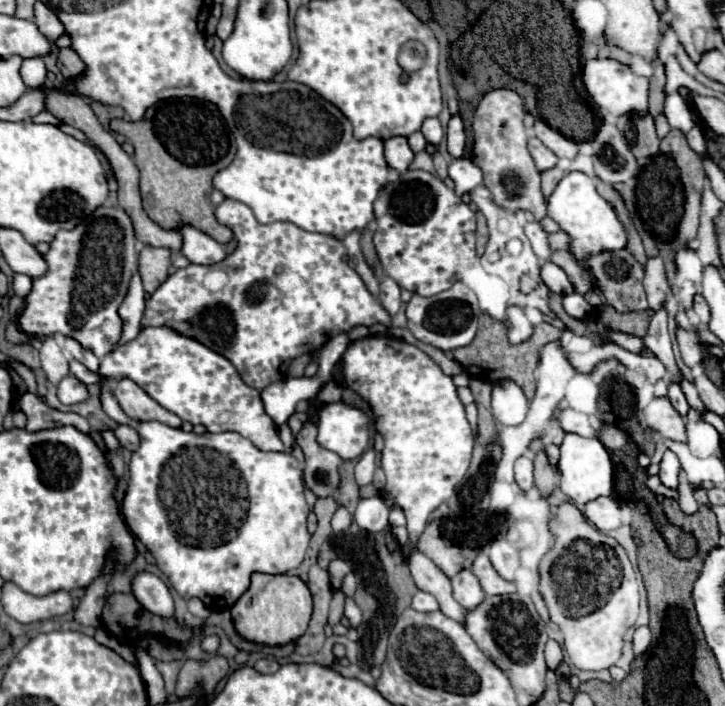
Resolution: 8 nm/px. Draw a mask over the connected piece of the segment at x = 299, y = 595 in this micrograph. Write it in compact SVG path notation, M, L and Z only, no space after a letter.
M253 574L249 590L235 602L231 616L235 628L241 636L253 642L281 646L297 640L305 634L313 614L313 598L309 586L299 576L273 576L273 574Z

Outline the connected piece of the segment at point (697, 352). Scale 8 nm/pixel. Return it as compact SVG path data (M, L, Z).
M683 328L677 330L677 340L679 340L679 348L683 354L683 360L689 368L693 366L703 366L703 348L699 338L693 332L687 332Z

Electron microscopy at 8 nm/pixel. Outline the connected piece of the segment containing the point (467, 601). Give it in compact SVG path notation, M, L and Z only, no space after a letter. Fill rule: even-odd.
M461 570L451 578L453 584L453 598L465 608L473 610L473 606L481 604L481 598L485 598L485 592L481 590L481 584L477 582L477 576L471 570Z

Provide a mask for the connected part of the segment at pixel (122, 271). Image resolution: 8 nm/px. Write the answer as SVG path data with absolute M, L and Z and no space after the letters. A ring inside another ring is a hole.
M99 206L73 230L59 230L49 244L49 252L43 256L47 272L31 278L31 292L25 296L25 308L17 318L19 328L37 338L51 338L55 334L73 338L97 354L97 358L109 354L121 336L117 310L137 270L139 252L135 242L135 228L129 214L115 206Z

